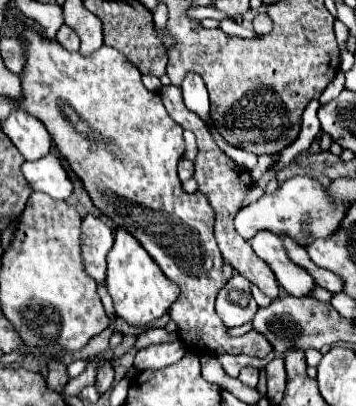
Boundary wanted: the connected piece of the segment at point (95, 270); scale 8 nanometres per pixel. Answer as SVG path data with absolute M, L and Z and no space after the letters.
M87 214L81 224L81 258L87 276L97 284L105 284L107 262L105 256L113 246L113 230L97 216Z

